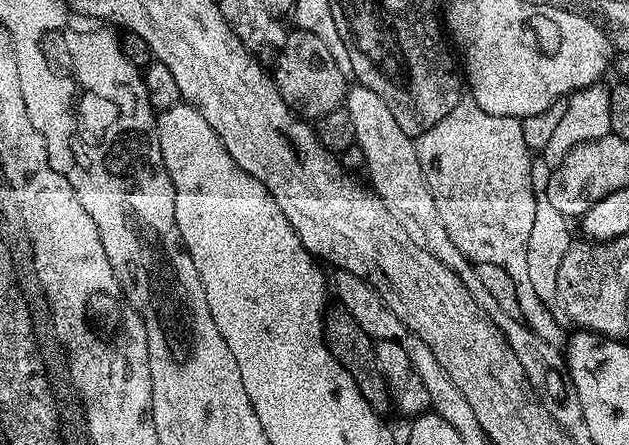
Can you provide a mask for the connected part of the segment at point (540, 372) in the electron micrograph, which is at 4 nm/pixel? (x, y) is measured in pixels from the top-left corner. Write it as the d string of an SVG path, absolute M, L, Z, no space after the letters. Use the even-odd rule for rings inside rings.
M362 86L352 87L346 93L345 107L349 118L353 118L355 143L365 154L365 172L366 175L371 175L370 187L381 198L381 202L385 202L385 210L389 210L389 214L393 214L393 218L401 222L405 234L409 234L409 238L413 238L417 246L429 250L429 254L436 256L445 267L453 270L453 274L461 278L477 306L481 306L484 314L507 336L509 346L513 354L517 354L517 362L521 362L527 379L534 384L544 381L547 375L560 367L560 349L543 342L533 330L527 328L522 319L505 314L505 310L501 310L501 306L493 302L489 290L485 290L485 286L482 285L476 265L466 260L461 250L457 250L457 246L453 246L449 234L445 234L441 214L437 214L437 202L433 202L433 194L423 177L415 140L407 136L405 130L401 130L401 126L397 126L397 118L389 114L389 106L385 106L383 99L373 94L373 90Z

